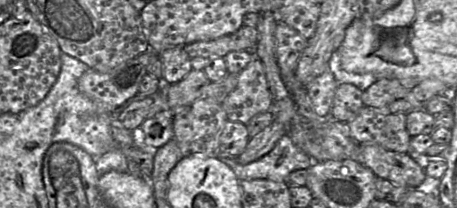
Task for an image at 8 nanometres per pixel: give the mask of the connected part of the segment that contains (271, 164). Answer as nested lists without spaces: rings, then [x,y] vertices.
[[[284,134],[274,148],[260,159],[240,164],[236,158],[219,158],[227,164],[239,180],[269,179],[275,182],[289,182],[288,175],[297,169],[309,169],[319,163],[310,158],[292,139]]]

